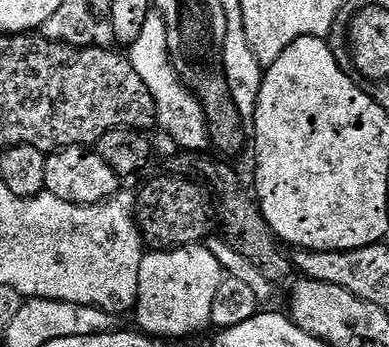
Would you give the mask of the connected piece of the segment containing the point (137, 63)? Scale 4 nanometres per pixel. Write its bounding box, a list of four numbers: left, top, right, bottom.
[129,16,209,152]

